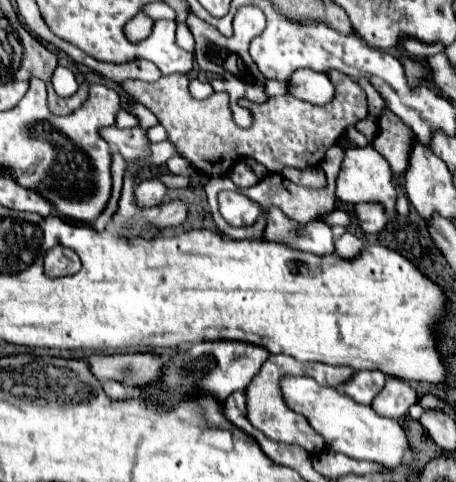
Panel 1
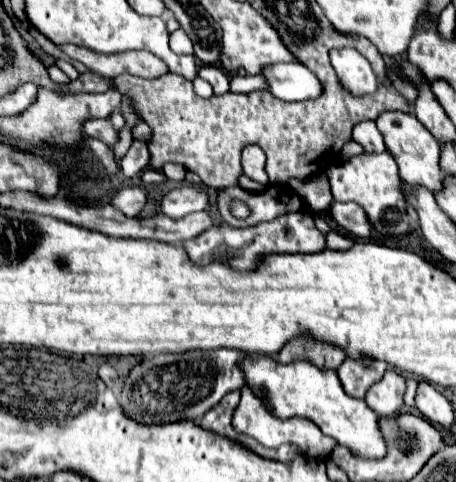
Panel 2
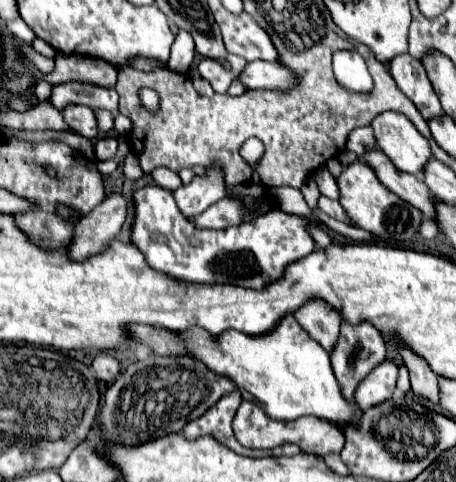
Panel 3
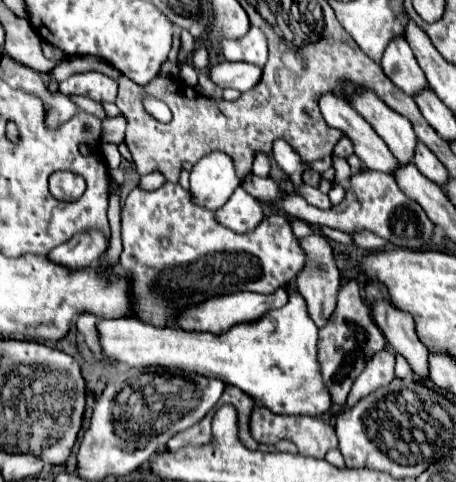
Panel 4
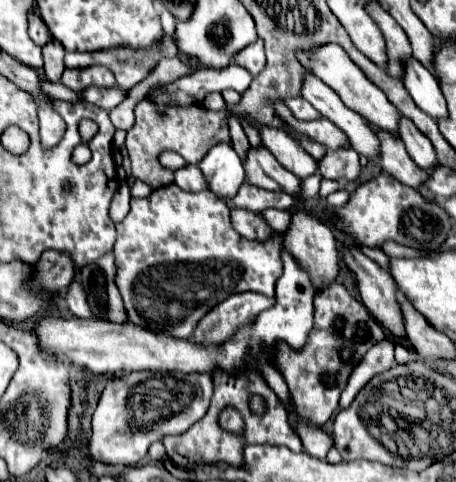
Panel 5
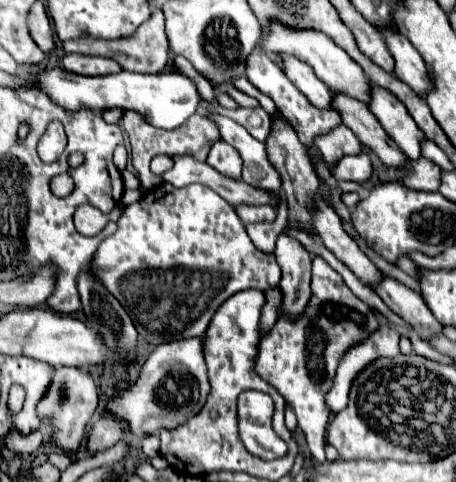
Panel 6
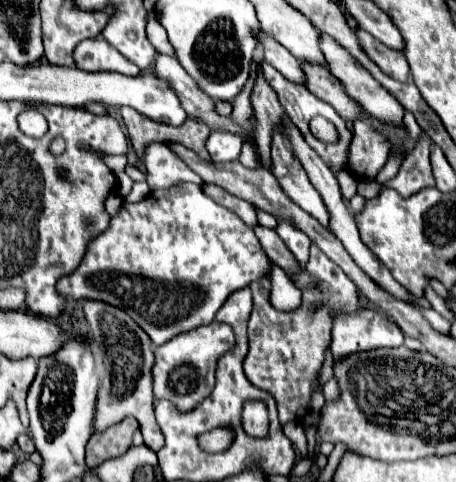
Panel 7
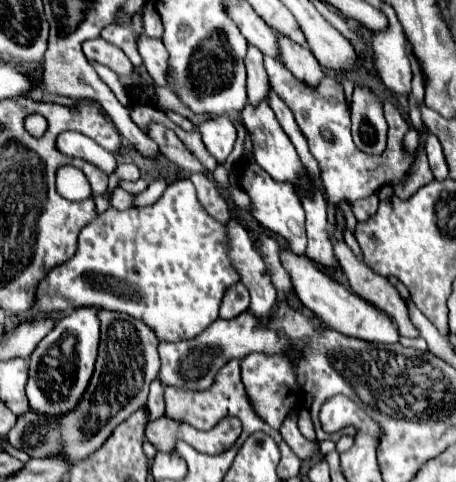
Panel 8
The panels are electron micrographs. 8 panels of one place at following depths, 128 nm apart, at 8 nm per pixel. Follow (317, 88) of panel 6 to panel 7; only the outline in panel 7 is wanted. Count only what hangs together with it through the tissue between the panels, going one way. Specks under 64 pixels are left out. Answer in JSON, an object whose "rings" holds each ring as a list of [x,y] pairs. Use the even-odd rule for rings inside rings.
{"rings":[[[260,32],[260,42],[262,42],[262,48],[264,48],[266,62],[270,62],[274,68],[278,68],[294,84],[302,84],[304,86],[304,70],[302,70],[302,64],[284,46],[276,44],[276,40],[270,40],[262,32]]]}

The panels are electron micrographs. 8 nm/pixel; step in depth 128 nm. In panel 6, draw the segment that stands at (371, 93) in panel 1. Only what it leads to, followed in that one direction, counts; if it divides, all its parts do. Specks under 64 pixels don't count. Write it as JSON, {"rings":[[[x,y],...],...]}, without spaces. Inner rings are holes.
{"rings":[[[274,22],[270,26],[270,32],[264,34],[262,38],[262,50],[274,58],[278,52],[288,52],[292,56],[296,56],[300,62],[306,62],[314,68],[314,74],[326,82],[334,92],[338,94],[346,94],[354,100],[360,100],[362,104],[370,104],[370,92],[372,92],[372,84],[368,80],[368,76],[364,76],[364,70],[340,48],[336,46],[328,36],[316,32],[316,30],[292,30],[286,28],[284,24]]]}

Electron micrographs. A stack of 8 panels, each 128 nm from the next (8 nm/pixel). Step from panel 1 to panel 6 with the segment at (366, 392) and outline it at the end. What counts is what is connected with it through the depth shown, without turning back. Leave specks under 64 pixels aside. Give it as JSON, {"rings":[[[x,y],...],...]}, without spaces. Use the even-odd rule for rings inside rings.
{"rings":[[[316,256],[312,260],[312,298],[304,314],[294,322],[278,318],[272,332],[260,338],[256,372],[264,376],[264,380],[272,384],[294,408],[298,426],[306,434],[308,448],[320,464],[326,462],[324,434],[330,420],[330,408],[326,406],[324,396],[328,394],[328,388],[332,388],[336,364],[340,362],[340,356],[352,348],[352,344],[360,344],[360,340],[366,340],[372,332],[376,332],[376,328],[376,312],[352,294],[336,270]]]}

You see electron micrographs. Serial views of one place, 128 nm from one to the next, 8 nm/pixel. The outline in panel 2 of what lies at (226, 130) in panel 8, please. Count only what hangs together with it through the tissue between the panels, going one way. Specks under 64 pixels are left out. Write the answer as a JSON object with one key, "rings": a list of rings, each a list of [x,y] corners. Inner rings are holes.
{"rings":[[[182,186],[182,188],[168,192],[162,198],[160,214],[168,216],[168,218],[184,218],[186,214],[206,210],[206,206],[208,206],[208,198],[206,198],[206,192],[202,188]]]}

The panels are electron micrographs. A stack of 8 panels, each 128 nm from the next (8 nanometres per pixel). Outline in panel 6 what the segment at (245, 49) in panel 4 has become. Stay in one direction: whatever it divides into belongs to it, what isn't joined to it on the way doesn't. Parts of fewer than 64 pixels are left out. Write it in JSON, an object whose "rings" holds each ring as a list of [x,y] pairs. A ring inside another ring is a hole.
{"rings":[[[256,46],[252,50],[252,56],[248,56],[248,72],[246,72],[246,76],[262,94],[266,94],[266,96],[270,96],[274,100],[274,104],[278,106],[282,116],[288,122],[292,122],[292,126],[294,126],[294,130],[296,130],[296,134],[298,134],[298,138],[300,138],[300,142],[304,146],[312,146],[314,144],[314,136],[324,134],[324,132],[328,132],[330,128],[334,128],[334,126],[338,126],[342,122],[338,112],[314,108],[308,102],[308,98],[304,98],[304,94],[294,88],[294,84],[288,80],[288,76],[284,76],[280,66],[274,60],[270,60],[268,56],[264,56],[264,52],[260,52],[260,46]]]}

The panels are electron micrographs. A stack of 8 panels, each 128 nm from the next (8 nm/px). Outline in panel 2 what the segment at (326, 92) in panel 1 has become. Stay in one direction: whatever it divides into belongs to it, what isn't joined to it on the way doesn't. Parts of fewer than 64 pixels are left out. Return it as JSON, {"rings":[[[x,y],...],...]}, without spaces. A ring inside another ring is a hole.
{"rings":[[[300,62],[274,64],[264,70],[264,76],[268,78],[270,92],[286,102],[314,100],[322,92],[320,80]]]}

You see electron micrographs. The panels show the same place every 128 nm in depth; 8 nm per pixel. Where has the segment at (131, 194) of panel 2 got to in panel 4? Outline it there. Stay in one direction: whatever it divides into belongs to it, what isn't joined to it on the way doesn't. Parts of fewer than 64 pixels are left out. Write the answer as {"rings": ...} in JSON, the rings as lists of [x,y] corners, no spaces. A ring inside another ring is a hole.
{"rings":[[[96,230],[78,232],[76,236],[72,236],[72,240],[54,248],[48,254],[48,258],[68,268],[82,268],[94,264],[98,256],[106,252],[106,248],[108,248],[108,236],[104,236],[102,232]]]}

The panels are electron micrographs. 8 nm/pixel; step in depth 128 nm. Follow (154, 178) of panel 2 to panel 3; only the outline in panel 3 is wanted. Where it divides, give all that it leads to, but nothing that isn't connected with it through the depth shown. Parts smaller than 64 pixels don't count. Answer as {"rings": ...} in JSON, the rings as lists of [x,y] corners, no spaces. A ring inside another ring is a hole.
{"rings":[[[133,152],[129,153],[123,162],[123,173],[125,178],[138,180],[143,176],[138,157]]]}

